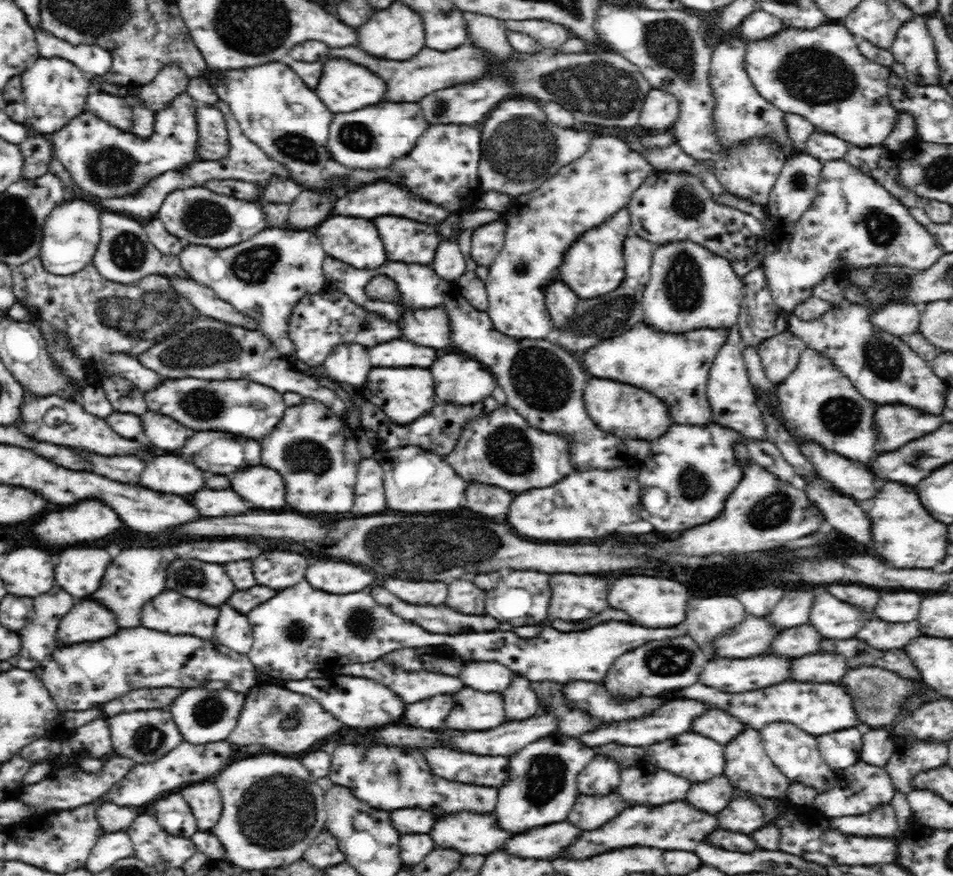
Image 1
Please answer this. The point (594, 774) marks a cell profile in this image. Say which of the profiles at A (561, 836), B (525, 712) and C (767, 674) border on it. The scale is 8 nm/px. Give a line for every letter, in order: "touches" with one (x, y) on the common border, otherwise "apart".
A: apart
B: apart
C: apart

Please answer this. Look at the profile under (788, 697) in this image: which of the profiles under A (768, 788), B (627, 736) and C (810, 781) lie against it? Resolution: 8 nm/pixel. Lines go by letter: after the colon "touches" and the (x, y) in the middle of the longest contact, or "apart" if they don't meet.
A: touches (752, 728)
B: touches (697, 699)
C: touches (793, 725)

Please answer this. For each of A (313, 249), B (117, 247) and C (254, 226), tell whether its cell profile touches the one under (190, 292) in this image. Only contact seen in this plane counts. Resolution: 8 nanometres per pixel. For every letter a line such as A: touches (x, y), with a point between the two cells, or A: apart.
A: touches (225, 301)
B: touches (178, 276)
C: apart

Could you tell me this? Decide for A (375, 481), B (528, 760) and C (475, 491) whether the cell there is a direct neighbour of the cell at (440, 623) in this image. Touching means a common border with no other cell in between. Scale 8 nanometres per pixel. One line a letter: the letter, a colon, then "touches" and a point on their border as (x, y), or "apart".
A: apart
B: apart
C: apart

